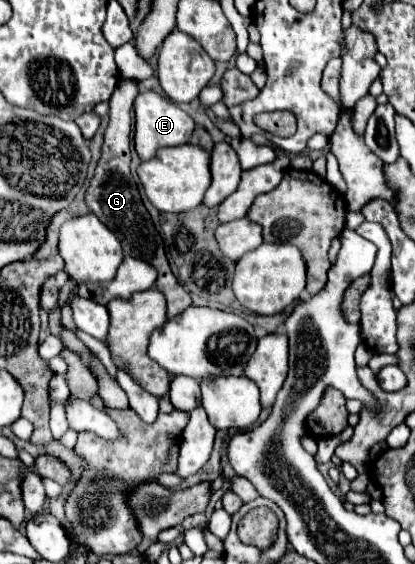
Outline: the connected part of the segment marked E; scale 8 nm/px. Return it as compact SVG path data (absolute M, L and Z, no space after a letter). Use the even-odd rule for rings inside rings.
M141 92L135 98L135 150L141 160L149 160L155 152L163 146L177 146L185 144L193 134L195 122L193 118L183 112L175 102L159 96L157 92Z

